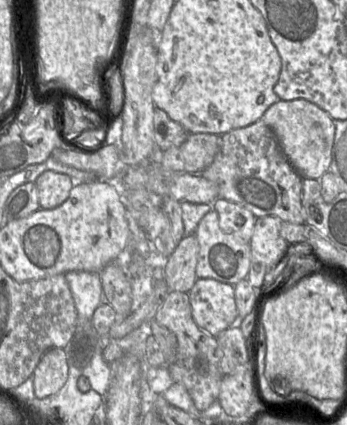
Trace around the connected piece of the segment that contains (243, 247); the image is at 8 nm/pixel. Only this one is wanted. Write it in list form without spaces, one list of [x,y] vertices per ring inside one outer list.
[[[212,209],[201,219],[195,235],[199,243],[197,278],[215,279],[231,285],[247,279],[251,263],[250,243],[224,232],[220,228],[219,215],[215,210]]]

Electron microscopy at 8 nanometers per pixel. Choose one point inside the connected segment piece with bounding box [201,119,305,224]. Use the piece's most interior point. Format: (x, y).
(250, 169)

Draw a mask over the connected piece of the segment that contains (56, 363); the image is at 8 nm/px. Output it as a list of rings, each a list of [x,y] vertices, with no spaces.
[[[49,349],[32,375],[36,396],[43,399],[58,393],[66,384],[68,376],[69,365],[64,349]]]

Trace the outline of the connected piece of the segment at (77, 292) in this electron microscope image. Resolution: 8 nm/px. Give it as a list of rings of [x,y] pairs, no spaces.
[[[69,271],[64,275],[72,292],[79,319],[92,322],[95,310],[103,302],[100,272]]]

